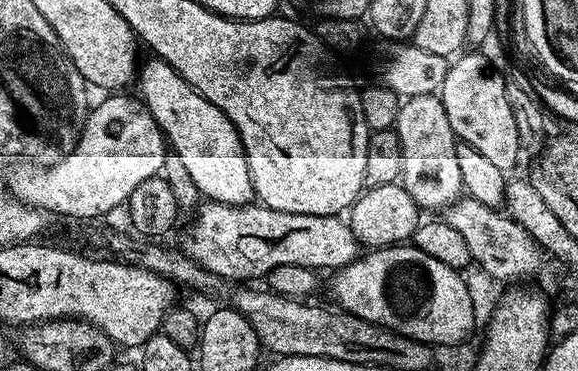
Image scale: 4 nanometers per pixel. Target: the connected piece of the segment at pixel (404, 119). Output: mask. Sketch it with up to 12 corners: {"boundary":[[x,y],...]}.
{"boundary":[[441,95],[401,101],[400,183],[419,209],[463,195]]}

